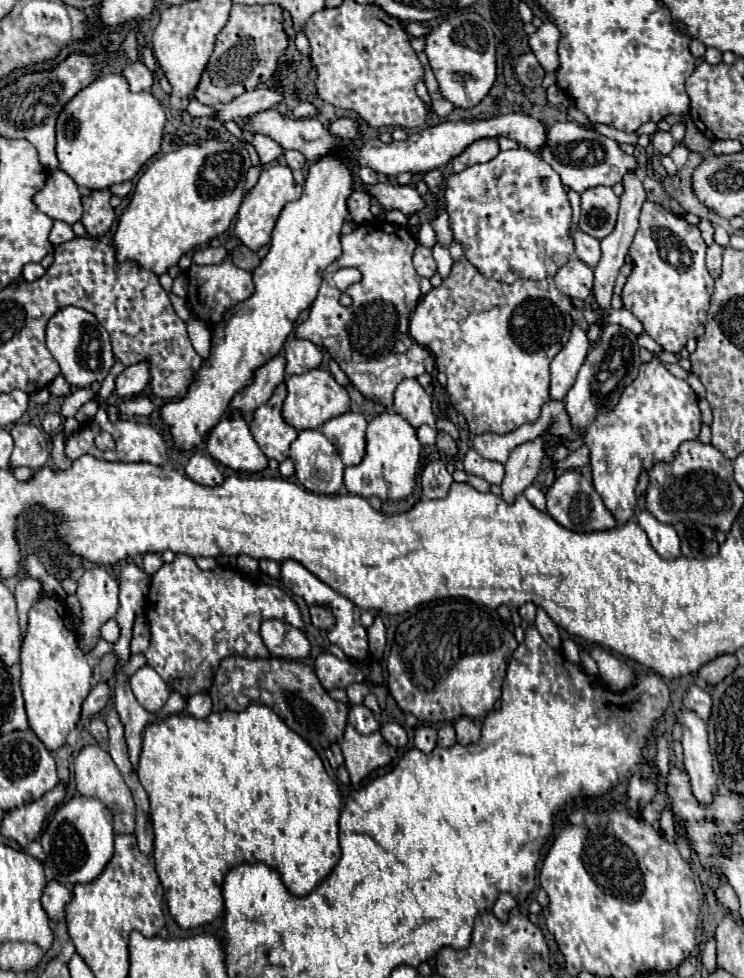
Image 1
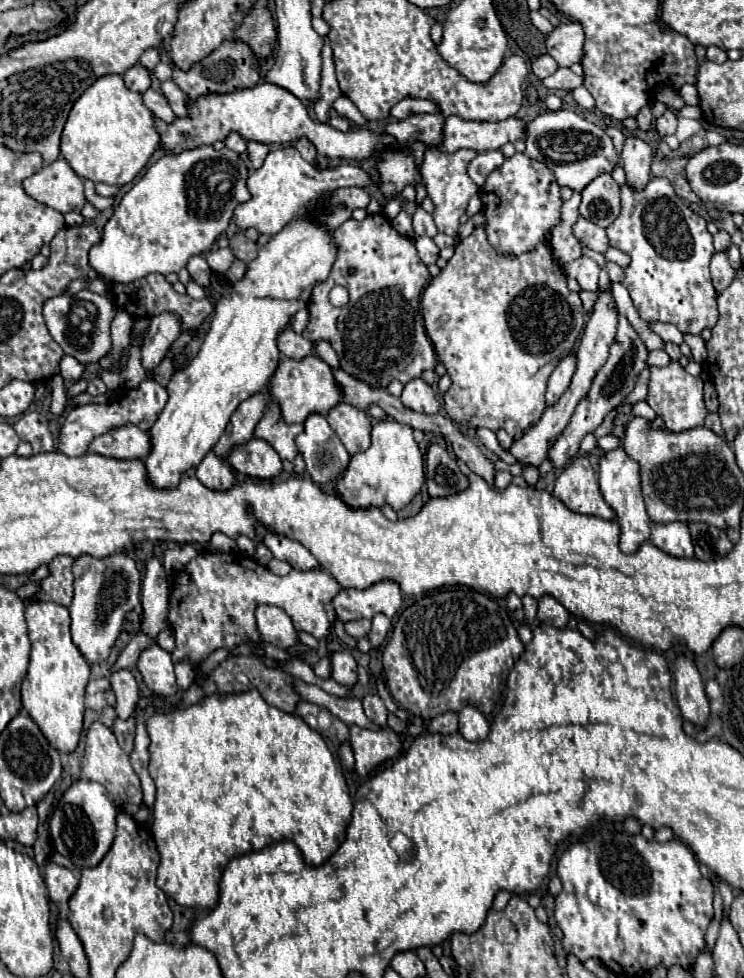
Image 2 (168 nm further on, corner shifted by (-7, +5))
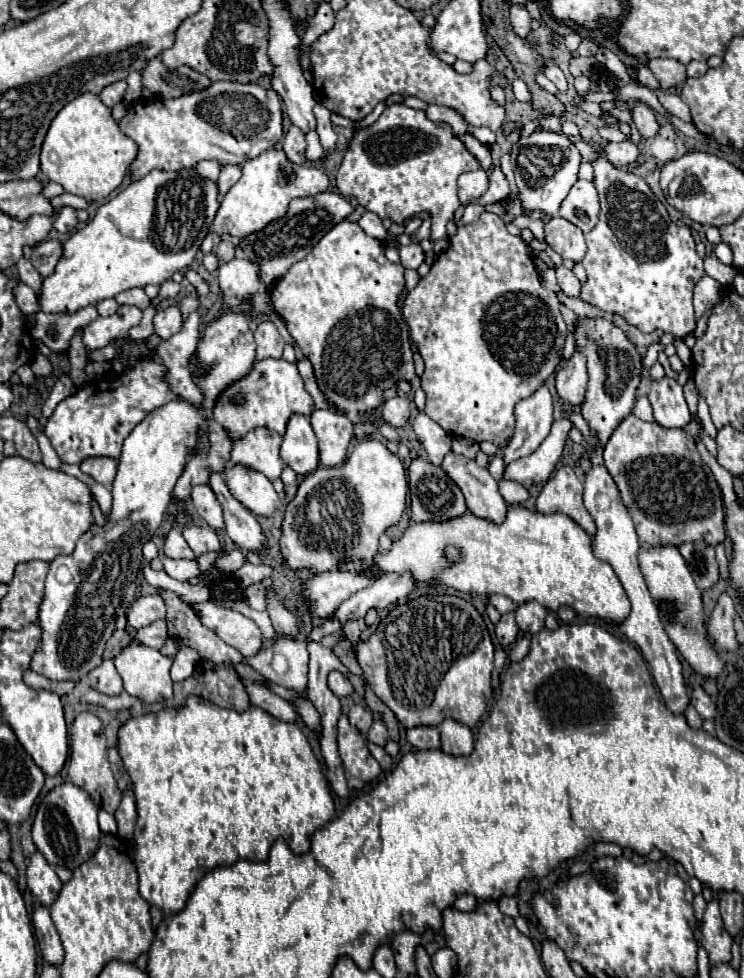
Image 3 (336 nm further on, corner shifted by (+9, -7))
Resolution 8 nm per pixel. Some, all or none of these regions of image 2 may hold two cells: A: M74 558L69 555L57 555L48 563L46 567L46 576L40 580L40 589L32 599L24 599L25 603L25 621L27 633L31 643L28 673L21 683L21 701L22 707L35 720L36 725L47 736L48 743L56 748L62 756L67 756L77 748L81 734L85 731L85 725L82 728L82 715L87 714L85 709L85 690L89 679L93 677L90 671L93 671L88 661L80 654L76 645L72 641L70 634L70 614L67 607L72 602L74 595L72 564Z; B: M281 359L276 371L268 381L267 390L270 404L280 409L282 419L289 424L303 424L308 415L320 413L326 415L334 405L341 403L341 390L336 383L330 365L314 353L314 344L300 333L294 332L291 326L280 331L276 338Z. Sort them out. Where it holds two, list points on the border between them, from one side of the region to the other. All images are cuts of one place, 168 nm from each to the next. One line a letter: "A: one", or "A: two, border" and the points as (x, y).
A: two, border (26, 605), (32, 600), (44, 600), (57, 602), (66, 607)
B: two, border (313, 353), (299, 359), (282, 355)

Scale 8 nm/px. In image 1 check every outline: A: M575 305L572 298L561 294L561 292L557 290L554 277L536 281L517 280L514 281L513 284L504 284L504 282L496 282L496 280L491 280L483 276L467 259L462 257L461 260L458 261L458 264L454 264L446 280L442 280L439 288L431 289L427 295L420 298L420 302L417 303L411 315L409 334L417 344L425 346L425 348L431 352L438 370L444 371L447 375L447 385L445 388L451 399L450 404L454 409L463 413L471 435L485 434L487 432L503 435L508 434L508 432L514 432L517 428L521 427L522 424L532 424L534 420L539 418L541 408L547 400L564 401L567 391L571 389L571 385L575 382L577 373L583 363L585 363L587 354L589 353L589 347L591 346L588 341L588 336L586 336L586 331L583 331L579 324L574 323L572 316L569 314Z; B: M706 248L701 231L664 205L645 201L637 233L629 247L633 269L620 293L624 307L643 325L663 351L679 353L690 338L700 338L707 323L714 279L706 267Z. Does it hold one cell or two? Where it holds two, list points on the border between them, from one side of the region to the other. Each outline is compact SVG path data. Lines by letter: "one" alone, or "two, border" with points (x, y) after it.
A: two, border (574, 323), (570, 329), (568, 339), (552, 358), (549, 365), (550, 398)
B: one

